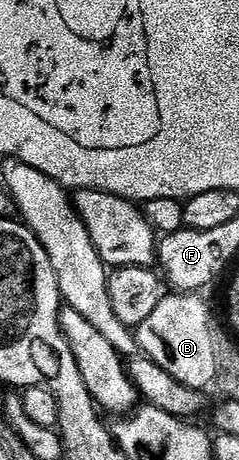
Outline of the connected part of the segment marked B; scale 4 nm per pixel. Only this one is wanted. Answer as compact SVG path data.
M197 293L167 294L155 313L135 328L135 341L141 345L140 350L145 356L151 361L155 361L155 365L159 365L167 373L171 373L171 377L175 377L175 381L196 391L208 392L209 386L216 379L218 382L219 376L222 374L221 351L219 346L217 347L217 335L213 332L213 311L201 298L202 296Z

